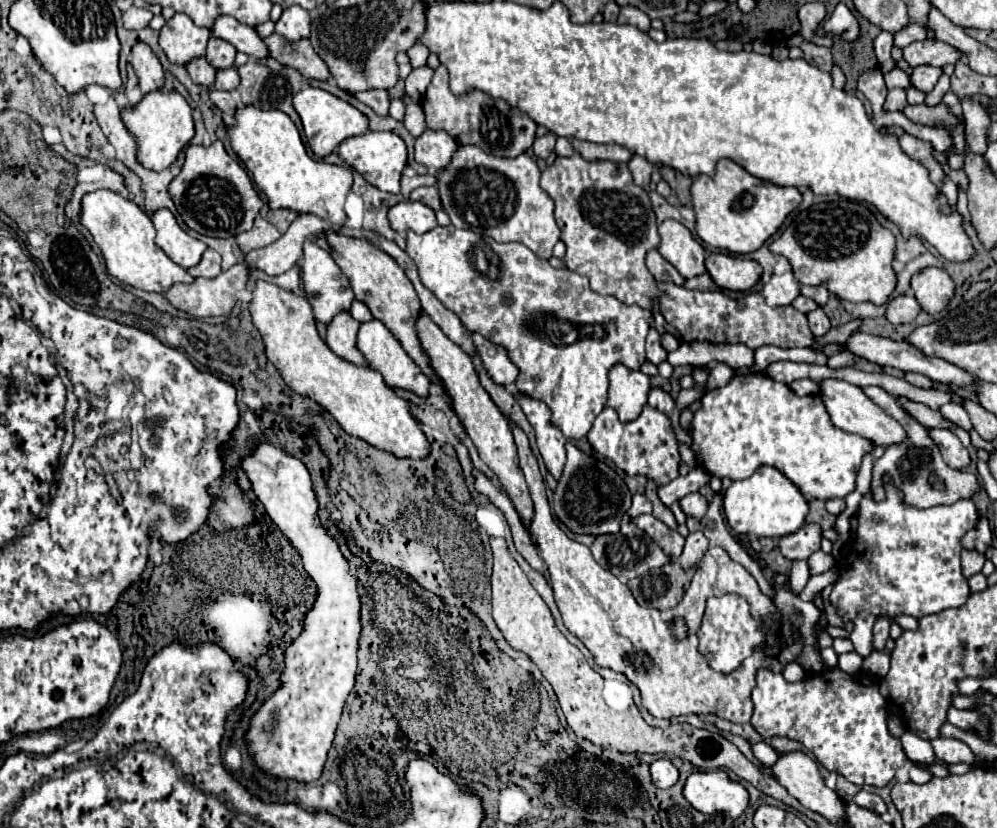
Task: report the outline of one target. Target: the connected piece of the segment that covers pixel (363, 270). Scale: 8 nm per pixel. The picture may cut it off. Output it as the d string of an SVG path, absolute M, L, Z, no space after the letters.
M327 230L325 238L331 246L333 260L341 266L343 274L349 278L355 296L369 306L373 318L379 318L395 334L395 338L401 342L405 352L419 364L419 368L431 380L437 380L435 372L429 366L427 356L421 350L417 330L415 330L415 320L421 310L419 298L417 298L409 278L405 278L405 272L401 270L401 266L397 266L397 262L393 262L393 258L389 258L389 254L385 254L383 250L377 250L377 246L369 246L369 242L365 242L365 238L351 238L345 234L337 234L335 230Z

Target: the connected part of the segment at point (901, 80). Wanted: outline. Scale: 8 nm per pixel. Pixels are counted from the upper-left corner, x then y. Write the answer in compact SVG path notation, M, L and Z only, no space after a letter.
M893 68L891 72L887 72L885 74L885 84L889 86L889 88L895 88L895 86L901 86L901 88L907 88L909 86L909 76L901 70L901 68Z

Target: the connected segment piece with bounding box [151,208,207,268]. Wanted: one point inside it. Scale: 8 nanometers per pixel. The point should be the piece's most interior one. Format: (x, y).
(185, 250)

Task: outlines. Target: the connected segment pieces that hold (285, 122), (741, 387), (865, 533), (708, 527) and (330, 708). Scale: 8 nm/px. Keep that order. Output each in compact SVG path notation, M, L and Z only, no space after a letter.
M241 106L235 110L235 126L227 126L231 148L253 174L255 184L267 194L269 206L289 208L295 212L315 214L335 226L345 222L345 198L353 184L349 166L335 166L313 160L293 120L281 110L261 110L255 106Z
M735 374L727 386L707 392L701 398L701 404L703 406L693 416L689 434L693 438L697 460L705 466L707 472L719 478L727 476L731 480L743 480L761 466L773 466L781 470L807 498L845 498L855 490L855 478L863 456L873 450L873 442L867 438L835 428L829 420L825 404L817 394L799 398L787 384L777 382L767 374Z
M885 478L885 490L887 498L883 502L871 500L869 494L863 496L859 504L859 528L857 538L849 550L845 552L845 560L841 562L841 578L831 590L831 602L837 608L837 612L843 616L843 620L853 620L851 630L851 642L855 646L855 652L867 658L873 652L871 644L871 628L877 620L877 616L885 614L889 618L895 618L897 614L909 614L915 618L937 614L947 608L961 608L971 590L961 574L959 566L959 554L961 554L961 536L975 528L981 514L973 500L961 500L951 506L933 506L927 510L919 510L913 506L903 504L903 494L891 484L889 478Z
M718 491L715 493L711 504L709 504L707 514L701 518L701 532L705 534L707 540L711 540L711 542L715 542L717 546L721 546L723 550L727 550L727 554L729 554L735 562L739 562L743 568L747 568L749 574L757 580L761 592L773 598L773 596L775 596L773 584L763 576L763 572L761 572L759 566L753 562L753 558L749 558L749 554L747 554L747 552L733 540L733 536L729 534L729 530L727 530L727 526L725 526L725 520L723 520L722 507L723 497Z
M265 442L247 456L241 466L245 468L257 498L263 502L273 524L283 532L283 536L293 544L301 554L303 566L311 580L317 586L317 596L313 608L305 614L303 632L287 646L285 650L285 670L279 676L279 688L263 702L263 706L253 714L249 728L245 732L247 752L251 754L255 766L263 770L269 778L275 780L293 780L293 782L315 782L325 766L327 752L333 742L333 734L345 704L345 698L353 690L355 672L357 672L357 640L361 632L361 596L357 574L349 570L349 560L341 552L337 540L329 536L327 528L319 524L319 502L313 490L311 474L307 466L295 456L285 454L281 448Z

